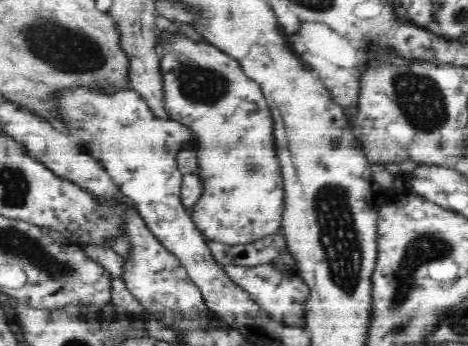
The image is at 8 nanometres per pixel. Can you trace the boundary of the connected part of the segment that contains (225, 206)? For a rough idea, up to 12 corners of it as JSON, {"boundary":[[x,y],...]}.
{"boundary":[[157,37],[193,132],[207,238],[252,244],[285,207],[262,88],[206,41]]}

